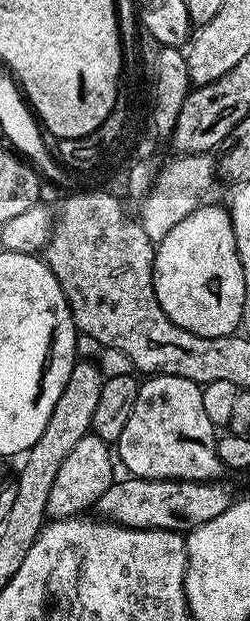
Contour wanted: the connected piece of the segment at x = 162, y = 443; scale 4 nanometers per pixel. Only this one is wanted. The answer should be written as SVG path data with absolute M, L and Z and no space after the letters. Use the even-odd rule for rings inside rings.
M150 375L139 384L136 407L116 443L116 457L132 477L169 481L213 481L223 476L216 455L216 427L204 412L202 386L176 375Z

